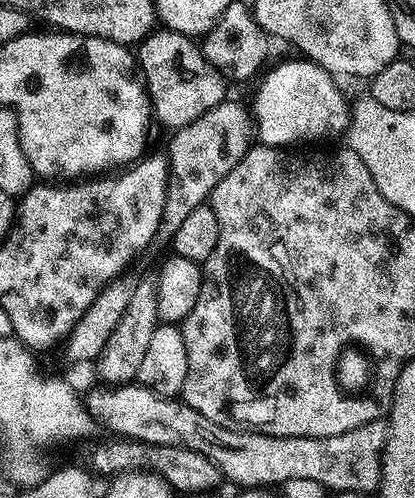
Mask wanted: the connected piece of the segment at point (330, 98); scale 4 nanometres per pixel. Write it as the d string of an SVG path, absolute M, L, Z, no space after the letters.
M297 60L301 61L281 61L274 69L266 68L263 76L256 82L257 94L253 97L251 121L255 126L256 140L260 144L293 147L289 145L301 145L304 141L321 141L324 137L337 137L340 133L342 136L348 130L351 122L351 105L348 100L345 102L340 87L333 82L336 81L334 74L321 68L316 61Z

